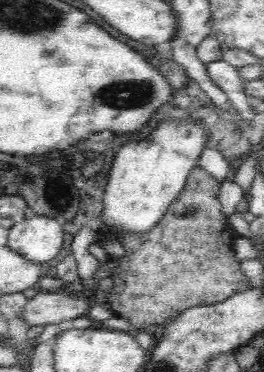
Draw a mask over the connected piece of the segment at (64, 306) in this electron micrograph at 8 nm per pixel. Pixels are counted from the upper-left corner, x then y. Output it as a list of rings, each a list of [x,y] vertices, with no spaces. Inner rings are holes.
[[[40,291],[26,301],[19,317],[26,329],[46,325],[55,329],[62,322],[88,315],[89,311],[90,303],[84,299],[72,299],[62,291]]]

